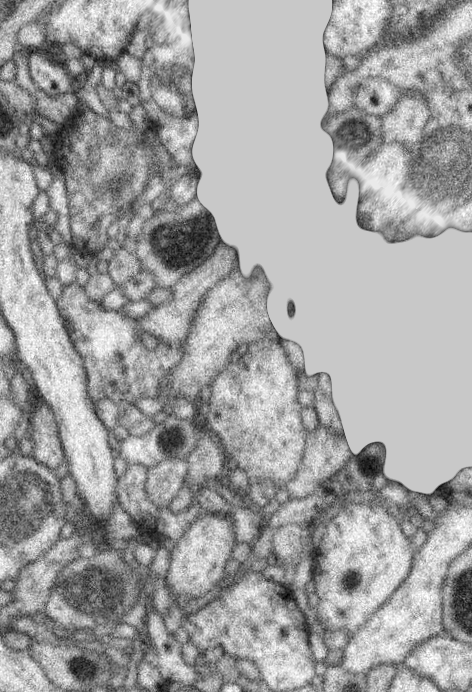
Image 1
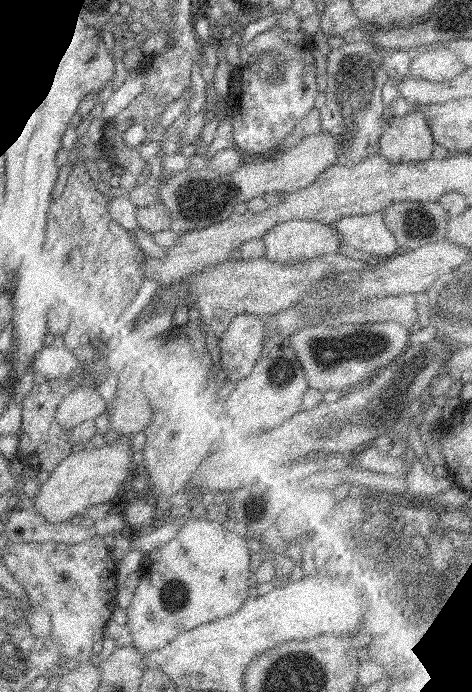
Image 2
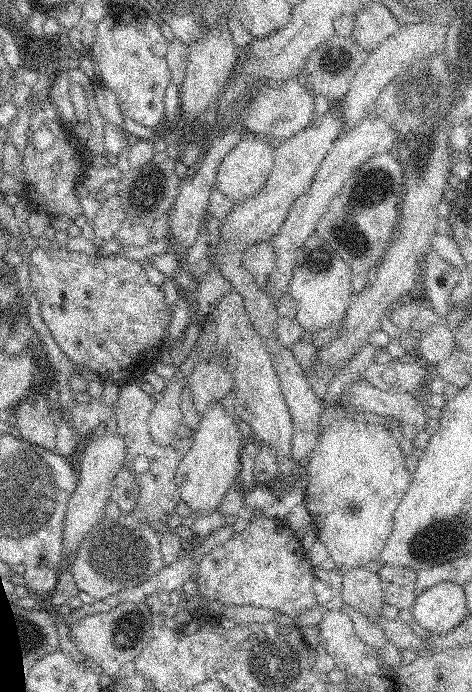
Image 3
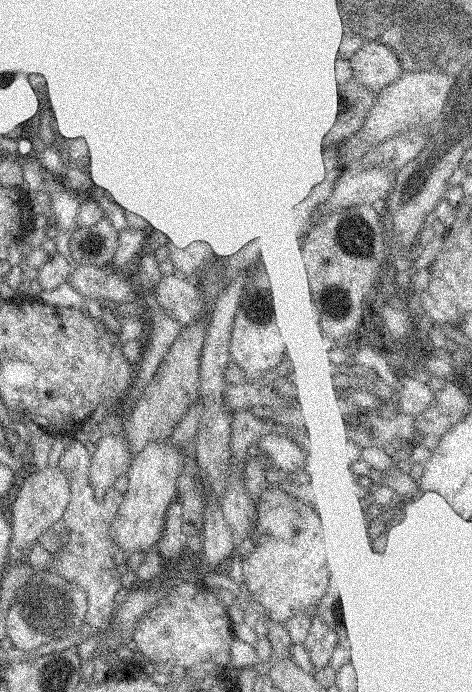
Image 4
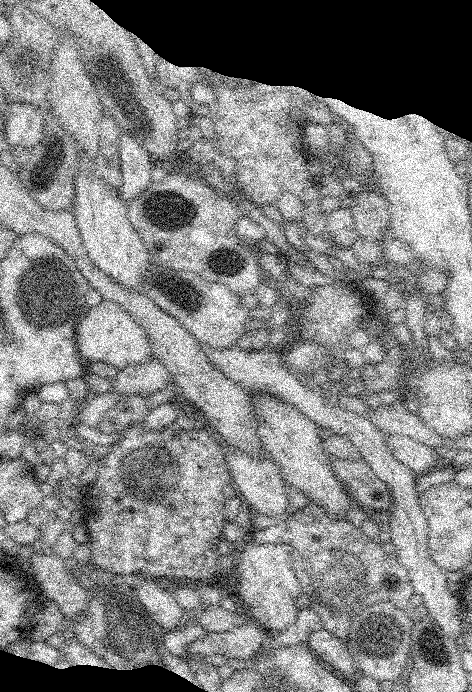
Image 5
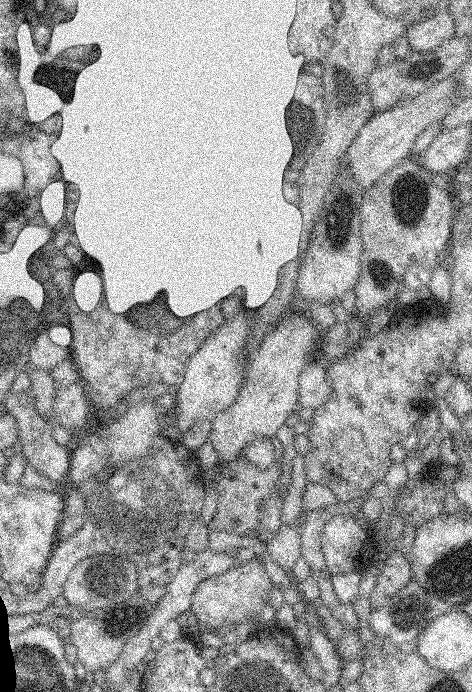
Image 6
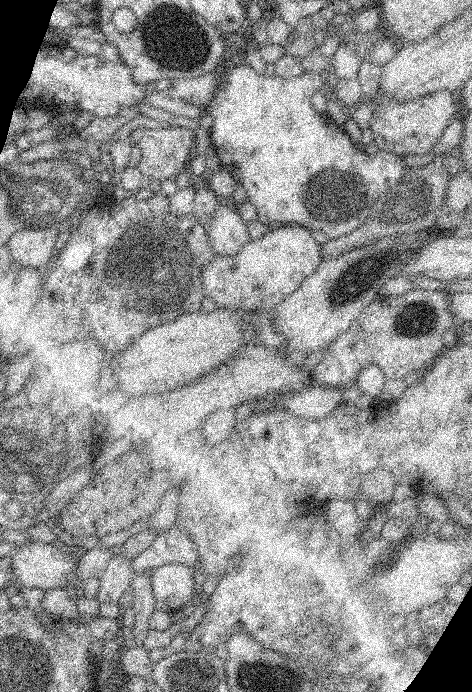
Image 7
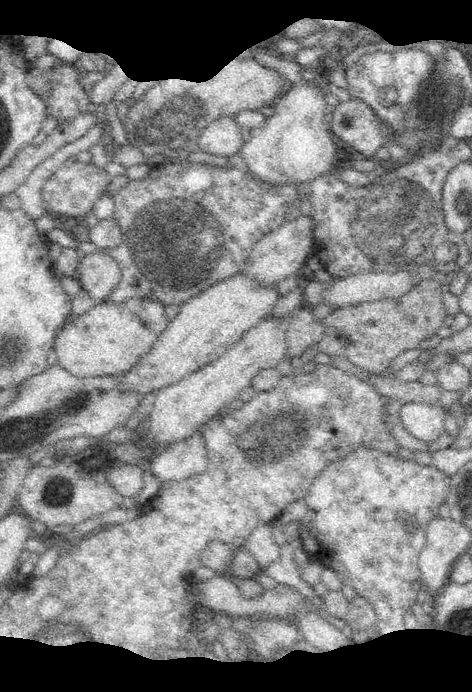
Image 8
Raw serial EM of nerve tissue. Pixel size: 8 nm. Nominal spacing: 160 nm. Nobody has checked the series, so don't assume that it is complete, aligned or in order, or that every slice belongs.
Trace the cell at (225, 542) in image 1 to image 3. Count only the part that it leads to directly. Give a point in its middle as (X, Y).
(210, 468)

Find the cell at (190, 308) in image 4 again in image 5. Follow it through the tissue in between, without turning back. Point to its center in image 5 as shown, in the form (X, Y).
(137, 381)

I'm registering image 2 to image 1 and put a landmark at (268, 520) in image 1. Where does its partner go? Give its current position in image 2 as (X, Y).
(141, 504)

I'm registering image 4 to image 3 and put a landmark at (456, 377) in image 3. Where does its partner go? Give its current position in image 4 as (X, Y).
(430, 437)

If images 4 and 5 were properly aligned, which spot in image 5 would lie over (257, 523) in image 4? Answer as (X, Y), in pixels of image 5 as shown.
(393, 402)

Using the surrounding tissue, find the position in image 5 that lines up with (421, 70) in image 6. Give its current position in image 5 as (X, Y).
(49, 140)

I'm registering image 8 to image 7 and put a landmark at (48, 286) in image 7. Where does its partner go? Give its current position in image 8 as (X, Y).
(250, 169)

